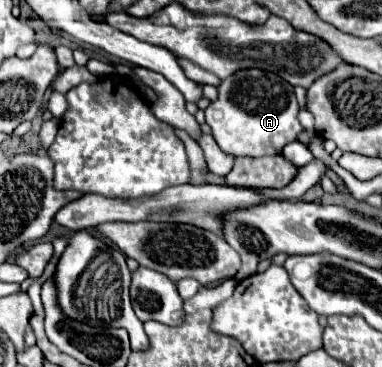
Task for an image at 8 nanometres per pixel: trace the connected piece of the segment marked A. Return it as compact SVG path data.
M237 70L229 78L221 80L217 86L219 96L205 108L205 120L211 126L211 134L215 142L221 146L221 150L229 156L275 156L281 154L285 144L297 140L297 134L303 130L303 126L297 120L299 104L293 92L293 86L277 80L275 74L269 74L265 70Z

